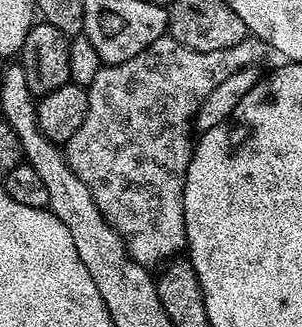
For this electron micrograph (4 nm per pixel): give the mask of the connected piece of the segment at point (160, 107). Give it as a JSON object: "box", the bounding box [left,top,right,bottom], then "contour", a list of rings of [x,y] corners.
{"box":[64,37,265,269],"contour":[[[162,37],[143,49],[143,53],[131,57],[131,61],[102,66],[87,88],[87,117],[83,117],[83,125],[79,125],[75,137],[64,144],[65,160],[75,177],[91,189],[91,197],[103,217],[121,234],[130,257],[139,265],[153,269],[156,263],[164,264],[186,250],[185,178],[193,159],[197,110],[215,85],[227,81],[239,69],[260,64],[265,54],[265,44],[256,37],[214,51],[187,49],[179,41]]]}

